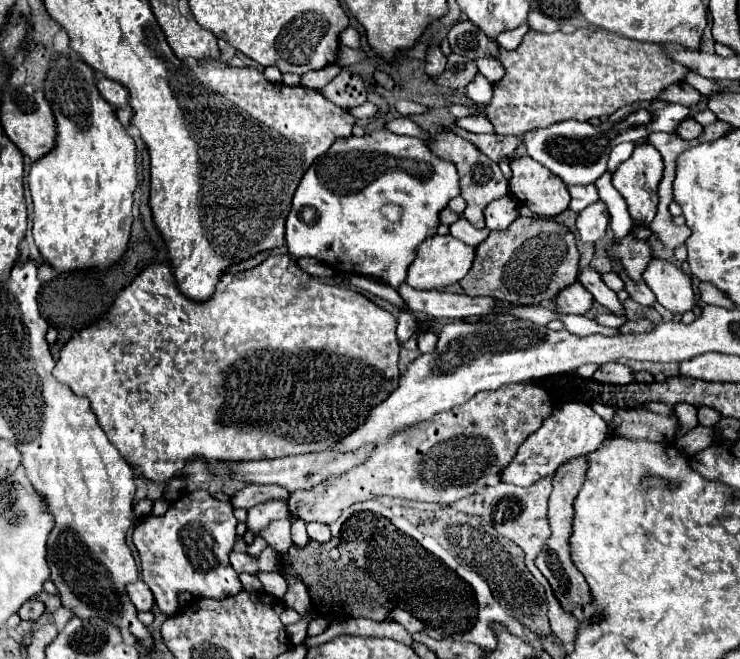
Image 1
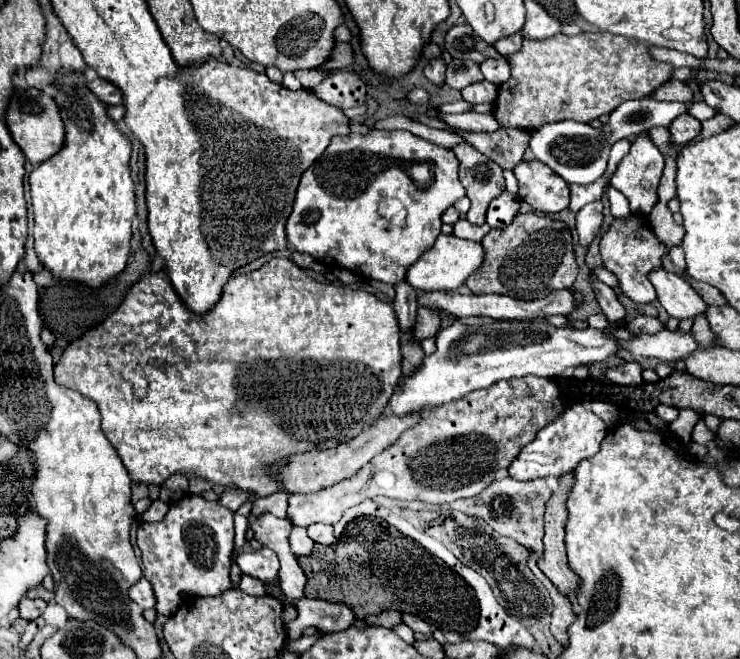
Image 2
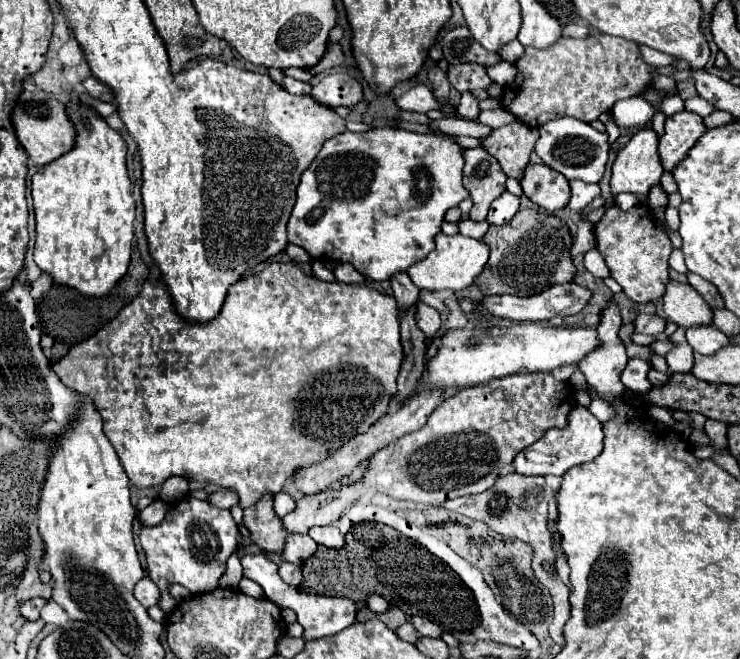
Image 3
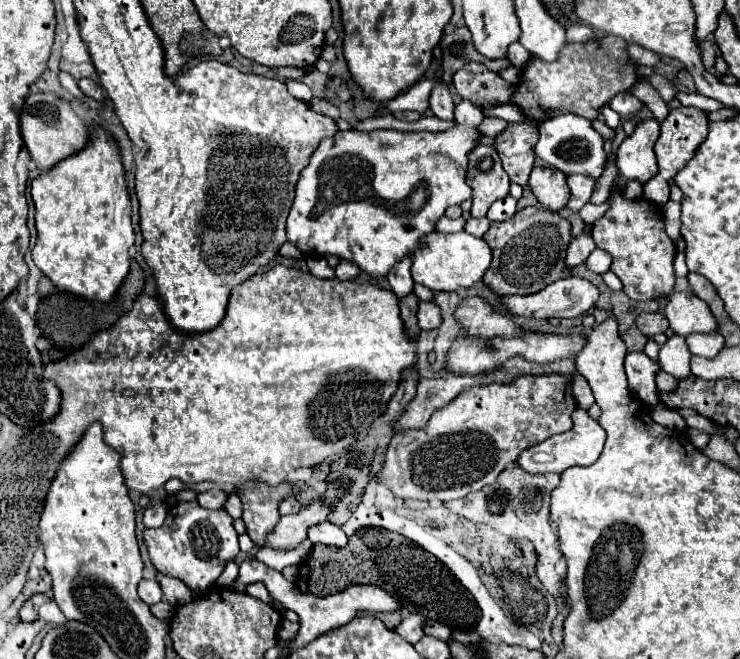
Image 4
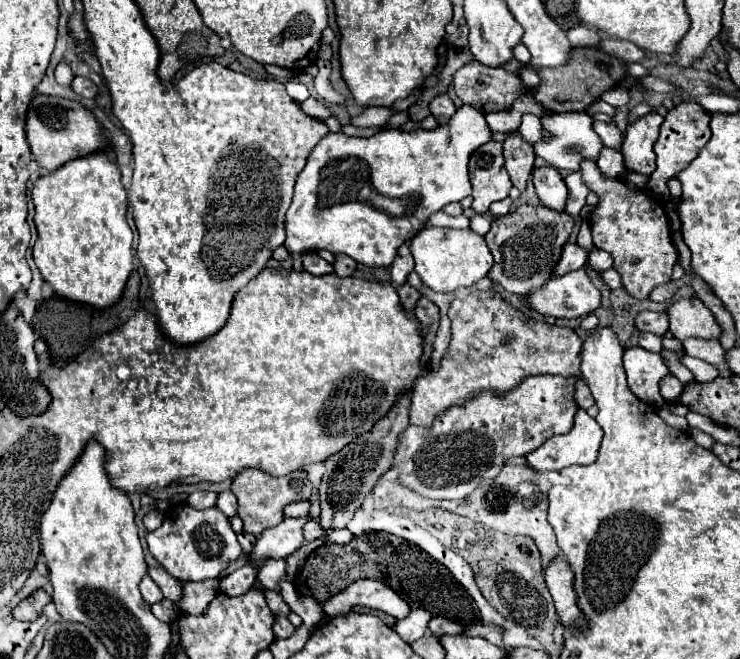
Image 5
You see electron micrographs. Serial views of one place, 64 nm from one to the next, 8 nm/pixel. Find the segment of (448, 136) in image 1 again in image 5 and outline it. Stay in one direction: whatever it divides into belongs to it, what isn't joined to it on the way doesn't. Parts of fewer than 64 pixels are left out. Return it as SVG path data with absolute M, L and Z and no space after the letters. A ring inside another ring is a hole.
M486 142L470 156L470 182L472 182L472 210L486 214L490 204L504 200L512 188L510 176L504 168L502 144Z

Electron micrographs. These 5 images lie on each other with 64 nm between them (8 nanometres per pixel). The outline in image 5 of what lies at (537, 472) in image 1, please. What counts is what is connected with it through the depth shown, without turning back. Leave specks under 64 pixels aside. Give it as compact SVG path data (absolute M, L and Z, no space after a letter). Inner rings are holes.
M578 410L576 416L574 416L574 428L568 432L568 434L558 434L558 436L552 436L550 440L546 440L542 446L538 446L536 450L532 450L530 454L526 454L526 464L532 468L532 470L562 470L566 466L572 466L572 464L580 464L580 466L586 466L586 464L592 464L598 456L598 450L600 450L600 444L602 444L602 428L598 428L598 422L588 416L586 410Z

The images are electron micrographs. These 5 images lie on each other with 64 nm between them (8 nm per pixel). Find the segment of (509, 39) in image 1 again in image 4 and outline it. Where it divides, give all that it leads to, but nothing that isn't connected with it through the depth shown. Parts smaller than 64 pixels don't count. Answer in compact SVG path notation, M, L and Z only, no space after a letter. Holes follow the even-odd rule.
M514 42L514 44L510 44L506 58L510 60L512 66L516 66L516 68L524 68L524 64L526 64L528 58L530 58L530 52L528 52L520 42Z

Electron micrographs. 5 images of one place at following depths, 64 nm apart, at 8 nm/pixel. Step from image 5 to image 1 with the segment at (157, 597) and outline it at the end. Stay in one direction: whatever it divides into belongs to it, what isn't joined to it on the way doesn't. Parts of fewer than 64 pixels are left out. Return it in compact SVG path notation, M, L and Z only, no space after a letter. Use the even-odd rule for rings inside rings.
M138 580L138 582L134 582L134 584L128 584L128 586L126 586L126 592L128 592L128 596L130 596L130 602L132 602L138 610L150 610L150 608L152 608L152 604L154 604L154 594L150 592L150 588L148 588L142 580Z

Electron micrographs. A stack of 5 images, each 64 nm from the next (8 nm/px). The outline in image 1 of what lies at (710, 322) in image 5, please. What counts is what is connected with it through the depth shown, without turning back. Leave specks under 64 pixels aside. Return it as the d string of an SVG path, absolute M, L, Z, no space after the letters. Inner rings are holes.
M652 258L650 266L644 270L644 282L654 292L656 300L670 312L684 314L696 304L692 276L670 260Z

